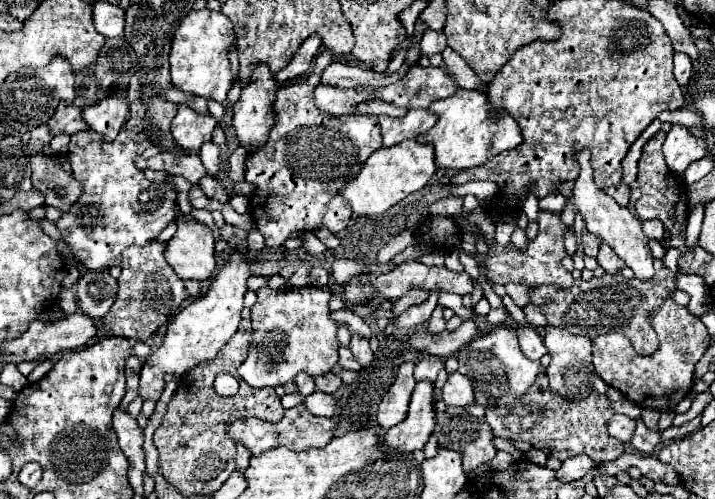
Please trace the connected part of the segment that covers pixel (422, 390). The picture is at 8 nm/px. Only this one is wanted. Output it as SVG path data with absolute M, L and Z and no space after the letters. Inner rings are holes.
M418 381L410 399L410 411L402 423L388 429L384 441L402 451L416 451L424 449L428 443L428 437L434 431L436 423L436 411L434 411L434 397L432 397L434 385L432 381Z

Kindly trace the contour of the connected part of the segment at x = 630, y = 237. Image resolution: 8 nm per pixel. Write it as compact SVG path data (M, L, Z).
M588 149L578 151L576 153L576 161L580 165L580 175L574 181L572 197L568 199L566 207L561 212L561 220L564 221L567 227L573 226L574 215L578 211L584 217L584 221L586 221L586 229L590 233L594 233L596 237L600 237L602 241L610 243L610 247L634 269L638 279L642 279L642 281L650 279L654 275L654 267L652 267L654 259L652 259L652 251L648 247L648 237L642 233L640 219L634 217L628 207L618 205L610 195L606 195L602 189L596 187L594 177L592 177L592 165L590 165L590 151Z

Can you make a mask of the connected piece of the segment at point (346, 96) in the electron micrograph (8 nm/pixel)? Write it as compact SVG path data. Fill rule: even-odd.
M330 85L316 87L316 107L328 115L348 115L354 113L356 105L356 91L354 89L340 89Z

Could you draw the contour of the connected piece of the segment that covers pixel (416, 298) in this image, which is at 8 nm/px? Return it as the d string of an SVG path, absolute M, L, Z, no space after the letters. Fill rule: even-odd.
M410 289L402 299L398 299L396 303L394 303L394 315L400 315L404 309L408 309L410 305L420 305L420 303L424 303L426 301L426 297L428 297L428 291L424 291L424 289Z

